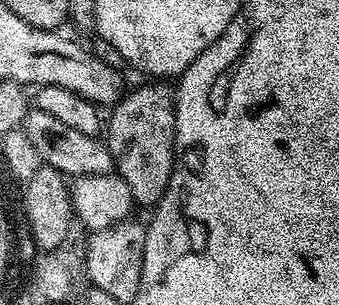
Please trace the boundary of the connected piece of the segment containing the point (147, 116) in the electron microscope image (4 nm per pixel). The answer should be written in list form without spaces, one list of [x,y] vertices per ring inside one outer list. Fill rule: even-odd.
[[[145,83],[149,85],[141,85],[138,89],[133,89],[124,94],[121,100],[112,106],[111,112],[107,117],[107,144],[113,163],[115,173],[123,179],[123,183],[127,183],[127,187],[131,187],[131,195],[134,202],[138,206],[149,205],[155,207],[163,199],[163,195],[167,191],[167,183],[171,179],[171,171],[173,170],[173,144],[175,143],[175,93],[172,88],[169,89],[165,83]]]

